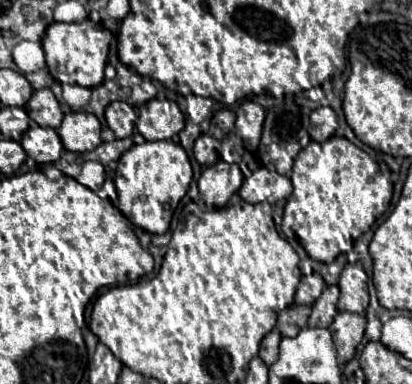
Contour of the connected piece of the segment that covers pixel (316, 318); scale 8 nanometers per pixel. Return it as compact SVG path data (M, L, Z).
M326 287L318 301L312 305L312 315L308 317L308 327L328 327L336 315L338 303L338 287Z

